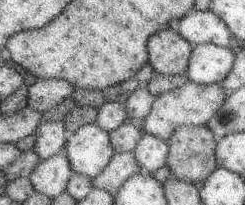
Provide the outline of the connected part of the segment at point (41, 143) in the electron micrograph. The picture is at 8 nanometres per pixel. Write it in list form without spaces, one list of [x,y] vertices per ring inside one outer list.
[[[43,121],[32,132],[35,137],[32,149],[41,159],[55,154],[67,140],[67,130],[62,121]]]

